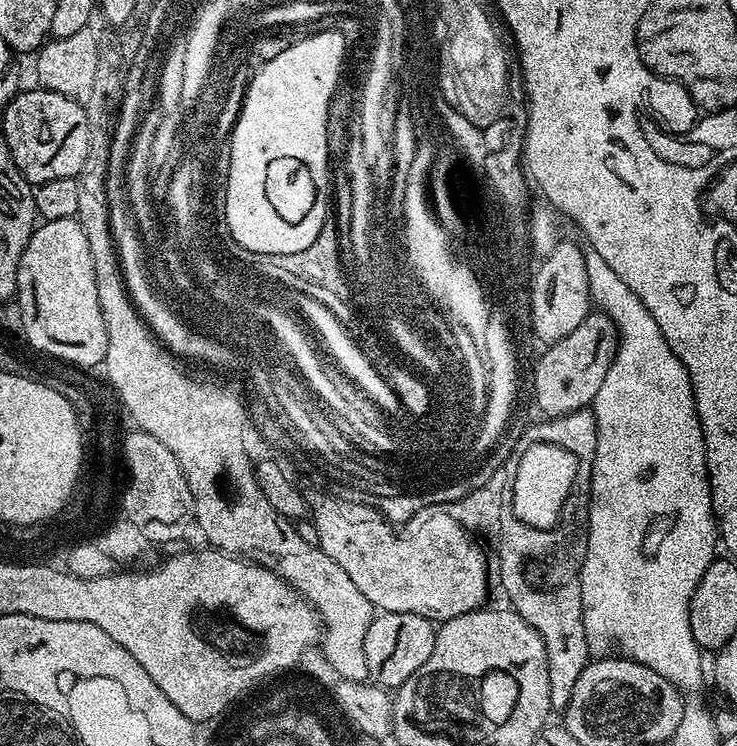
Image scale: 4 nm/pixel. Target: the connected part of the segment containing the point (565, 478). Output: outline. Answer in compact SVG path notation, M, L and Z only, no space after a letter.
M529 448L522 451L519 462L516 462L513 475L514 488L512 490L511 504L516 507L520 516L524 517L528 526L538 529L552 528L558 518L563 515L569 494L576 480L579 461L571 460L567 454L562 454L556 448Z

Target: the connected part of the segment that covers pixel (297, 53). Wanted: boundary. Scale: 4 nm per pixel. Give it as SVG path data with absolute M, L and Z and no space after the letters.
M318 30L312 36L289 43L280 48L277 57L271 58L254 75L252 92L243 99L240 105L239 116L236 119L235 128L231 134L230 164L228 185L225 188L225 216L229 224L230 234L234 241L243 250L257 251L261 258L269 258L272 254L294 254L298 250L306 250L314 238L322 230L324 224L330 220L330 161L328 158L328 146L330 143L330 127L328 123L328 107L337 95L336 83L342 80L342 73L338 70L340 64L340 30Z

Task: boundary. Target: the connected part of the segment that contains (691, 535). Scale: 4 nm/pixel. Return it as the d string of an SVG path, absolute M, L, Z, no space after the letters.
M594 251L587 253L588 258L588 281L592 287L592 298L595 307L601 312L606 312L608 317L616 324L616 328L620 331L620 347L616 349L616 357L612 363L612 369L606 374L606 382L602 382L602 386L598 390L594 401L594 413L596 415L596 435L594 437L594 454L596 457L592 460L592 505L586 508L586 516L588 512L588 549L583 549L583 564L579 567L581 580L582 606L584 607L585 632L588 635L588 650L592 654L608 654L611 648L617 648L621 657L629 660L637 660L639 664L644 664L647 668L652 668L662 678L666 678L680 689L681 693L695 693L704 682L704 668L700 665L700 656L702 650L694 642L694 634L690 634L690 598L694 594L694 590L698 586L698 582L702 578L702 574L706 570L706 566L711 564L717 555L716 544L718 548L718 525L716 522L716 513L712 511L712 485L708 479L708 463L706 462L706 454L704 453L704 435L700 429L700 419L696 416L696 403L694 402L694 394L692 393L692 383L688 377L686 366L682 366L682 362L674 354L674 350L670 350L670 346L666 342L666 338L662 334L662 330L658 330L658 322L654 322L654 318L650 314L650 310L646 310L646 306L638 298L638 294L634 290L630 290L630 286L626 286L626 282L622 282L622 278L618 278L618 274L614 274L614 270L610 270L610 266L606 266L606 262L599 254Z

